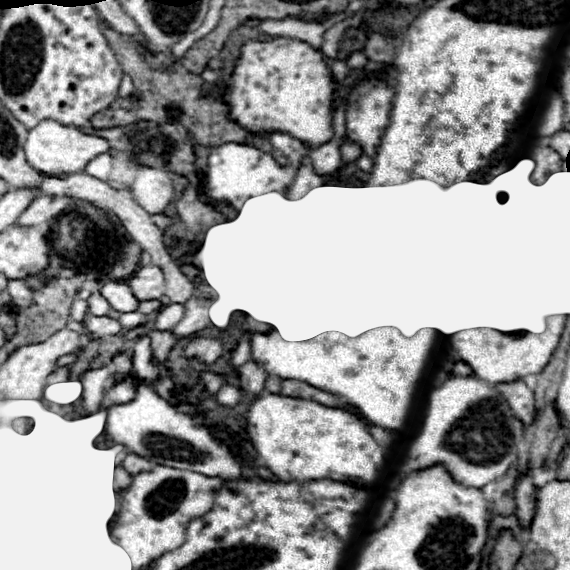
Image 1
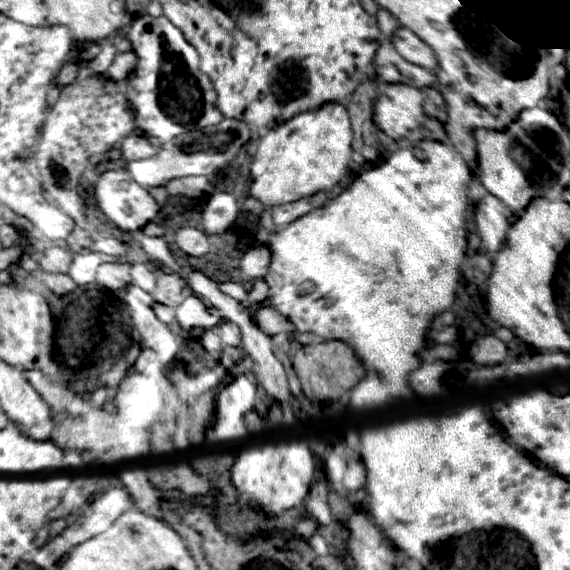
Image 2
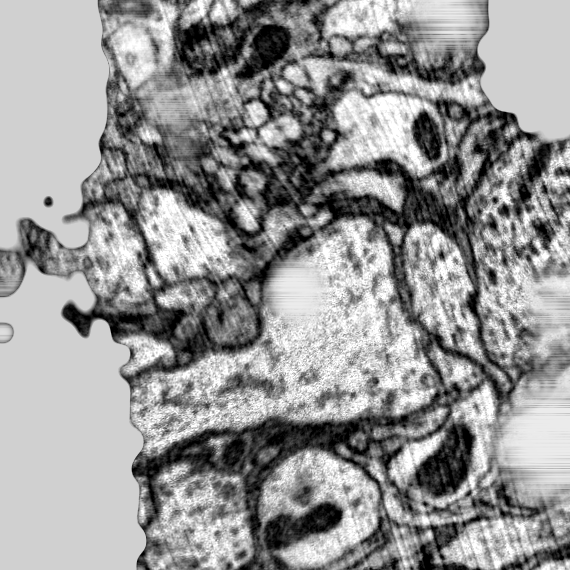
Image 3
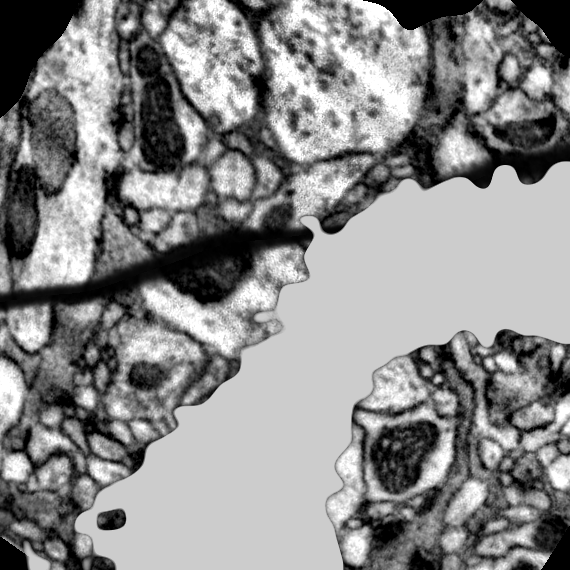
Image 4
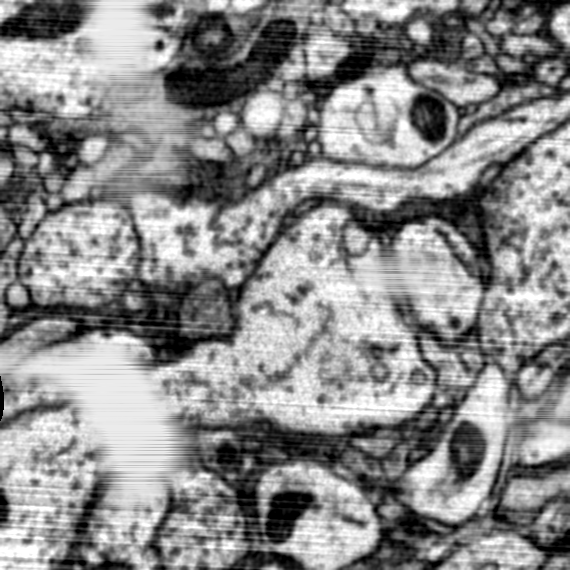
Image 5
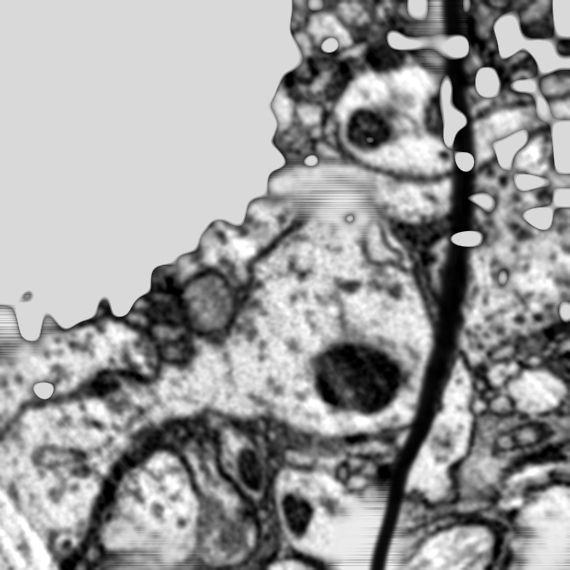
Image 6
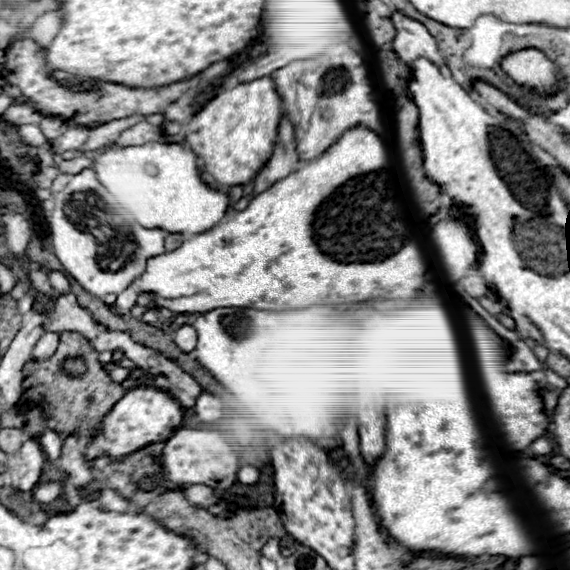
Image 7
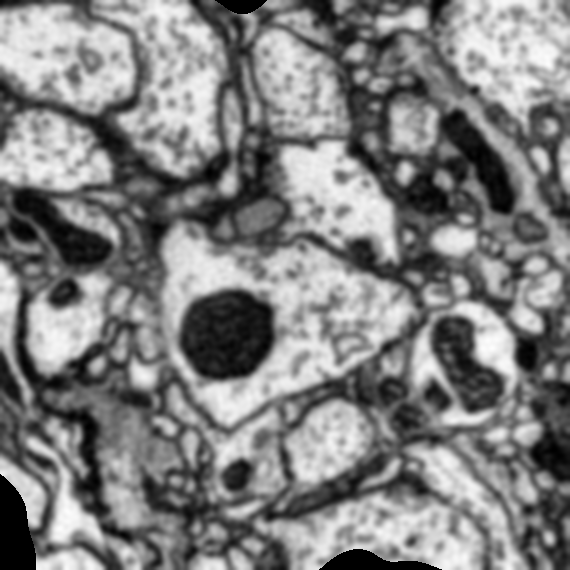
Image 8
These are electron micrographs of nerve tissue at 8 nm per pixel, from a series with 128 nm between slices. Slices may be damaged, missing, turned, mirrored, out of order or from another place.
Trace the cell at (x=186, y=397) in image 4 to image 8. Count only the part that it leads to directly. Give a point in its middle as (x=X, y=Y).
(x=291, y=411)

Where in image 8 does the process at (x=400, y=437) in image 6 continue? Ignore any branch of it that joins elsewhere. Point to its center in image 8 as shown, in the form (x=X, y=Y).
(x=235, y=461)

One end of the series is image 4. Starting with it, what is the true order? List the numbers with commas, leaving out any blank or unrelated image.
4, 7, 8, 6, 5, 3, 1, 2

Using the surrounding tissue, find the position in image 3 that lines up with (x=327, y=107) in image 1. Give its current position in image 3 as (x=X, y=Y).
(x=124, y=319)

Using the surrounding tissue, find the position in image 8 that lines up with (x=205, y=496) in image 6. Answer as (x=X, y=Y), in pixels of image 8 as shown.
(x=59, y=198)

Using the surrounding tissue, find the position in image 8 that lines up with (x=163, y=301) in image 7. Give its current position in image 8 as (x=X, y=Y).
(x=428, y=281)

